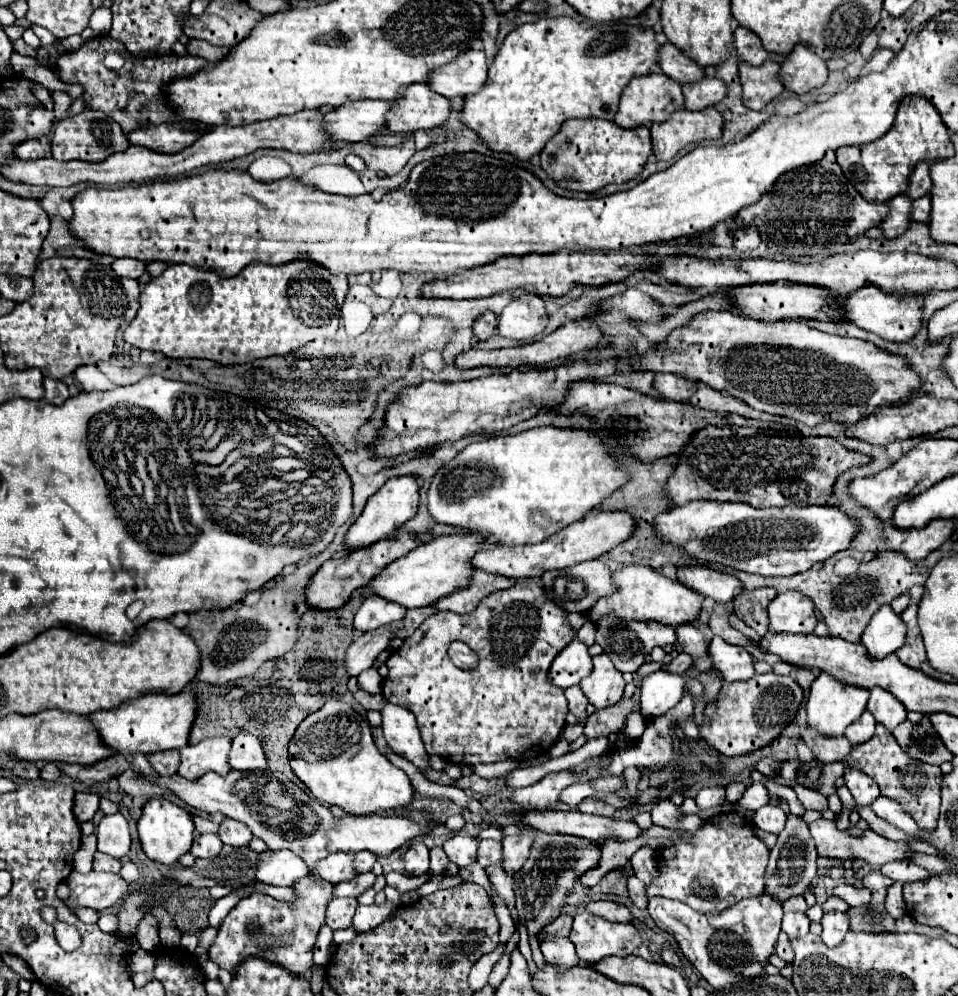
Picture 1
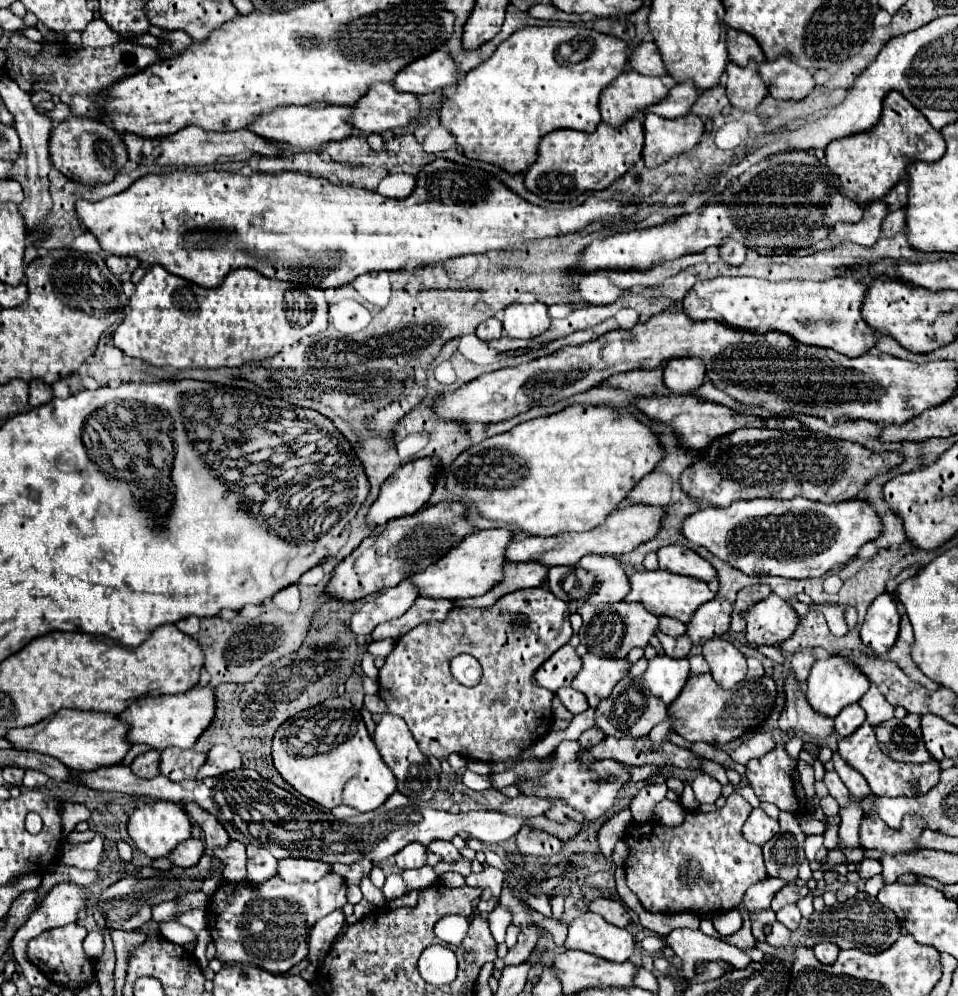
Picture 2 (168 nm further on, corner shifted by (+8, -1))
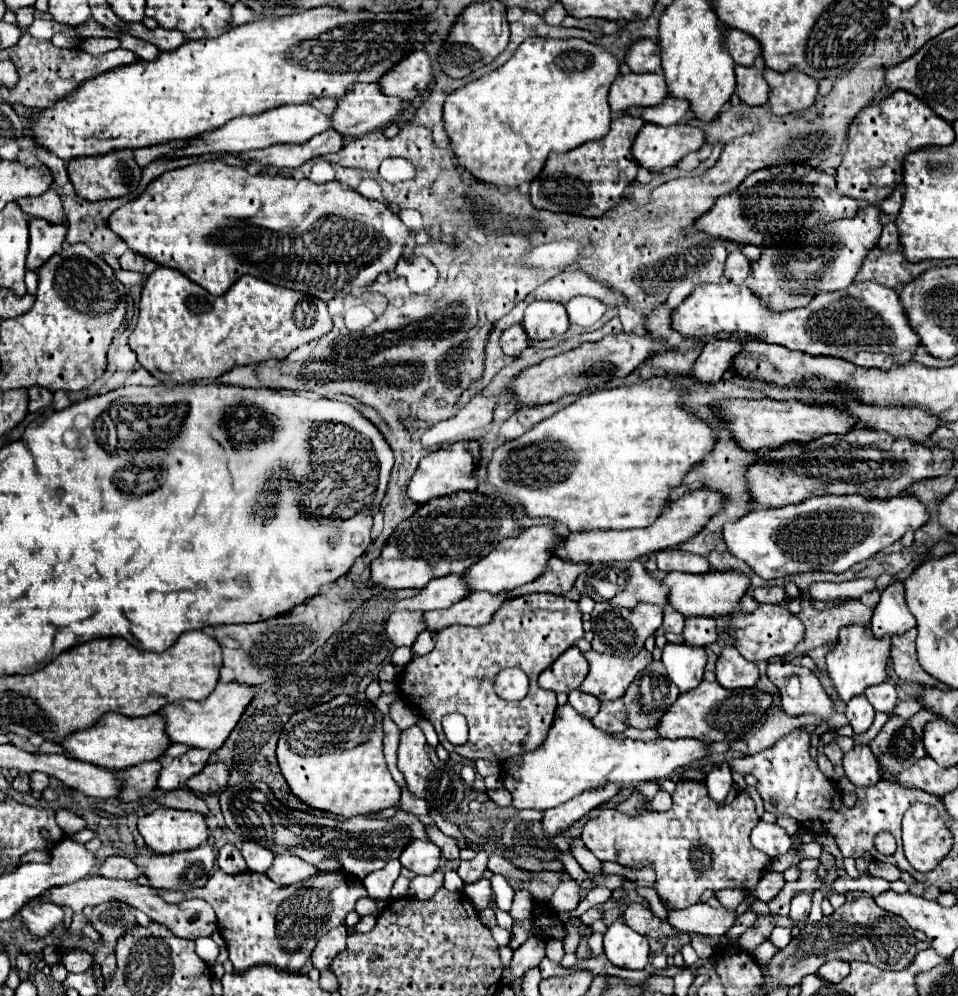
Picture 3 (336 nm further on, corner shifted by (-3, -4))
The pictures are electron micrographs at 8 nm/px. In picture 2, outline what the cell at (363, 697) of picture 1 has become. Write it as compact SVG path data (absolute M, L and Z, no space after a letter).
M365 695L365 707L371 713L385 713L387 711L385 701L381 701L381 697L377 697L377 695Z

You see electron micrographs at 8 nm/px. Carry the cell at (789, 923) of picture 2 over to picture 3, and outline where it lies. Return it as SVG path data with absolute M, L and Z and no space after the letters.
M800 892L792 898L790 904L790 918L792 920L806 920L812 906L812 892Z

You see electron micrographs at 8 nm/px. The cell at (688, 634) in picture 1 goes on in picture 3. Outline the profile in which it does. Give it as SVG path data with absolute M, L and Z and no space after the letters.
M670 604L664 606L664 622L662 622L662 630L664 632L674 632L674 634L682 634L684 628L684 616L674 610Z

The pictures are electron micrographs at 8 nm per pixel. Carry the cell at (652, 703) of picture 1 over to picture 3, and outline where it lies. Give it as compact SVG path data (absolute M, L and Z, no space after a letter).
M672 644L664 646L662 662L668 670L670 680L680 688L680 692L688 692L702 682L706 652L704 648L694 648L690 644Z

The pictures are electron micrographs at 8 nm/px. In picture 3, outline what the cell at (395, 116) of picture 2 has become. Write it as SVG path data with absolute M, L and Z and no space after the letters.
M352 84L352 88L348 88L348 92L344 94L344 98L338 100L336 110L330 116L330 126L344 134L344 136L362 136L366 132L372 132L376 128L382 128L390 122L394 122L394 118L398 116L398 112L402 110L402 102L396 96L384 96L378 88L378 84Z

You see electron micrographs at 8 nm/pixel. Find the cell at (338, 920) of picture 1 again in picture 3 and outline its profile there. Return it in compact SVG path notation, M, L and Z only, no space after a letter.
M346 926L334 928L334 930L330 930L328 934L324 934L324 936L316 942L316 948L314 948L314 952L312 952L312 964L314 964L318 970L328 968L330 962L332 962L332 958L336 958L336 956L346 948L346 936L348 936Z

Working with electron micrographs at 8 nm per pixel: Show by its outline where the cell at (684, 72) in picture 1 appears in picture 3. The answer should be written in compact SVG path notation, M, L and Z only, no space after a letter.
M644 38L638 40L630 46L630 50L626 52L624 62L630 66L632 72L660 72L660 50L658 44Z

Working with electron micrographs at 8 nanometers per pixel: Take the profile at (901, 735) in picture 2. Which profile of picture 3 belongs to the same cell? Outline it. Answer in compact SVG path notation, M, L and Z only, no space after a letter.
M920 710L908 720L896 716L890 718L882 726L878 736L868 744L878 758L878 764L894 774L924 758L926 752L922 748L922 730L924 724L934 718L936 716L928 710Z

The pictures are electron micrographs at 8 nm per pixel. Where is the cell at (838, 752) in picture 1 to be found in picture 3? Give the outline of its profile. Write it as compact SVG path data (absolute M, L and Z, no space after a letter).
M778 660L768 662L766 674L780 690L782 708L786 714L814 714L824 720L832 716L834 702L824 692L820 680L808 668Z

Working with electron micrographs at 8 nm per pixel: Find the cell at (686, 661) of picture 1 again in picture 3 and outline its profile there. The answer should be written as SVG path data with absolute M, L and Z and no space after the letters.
M690 616L684 624L684 640L692 646L708 646L716 642L718 630L716 620L706 616Z

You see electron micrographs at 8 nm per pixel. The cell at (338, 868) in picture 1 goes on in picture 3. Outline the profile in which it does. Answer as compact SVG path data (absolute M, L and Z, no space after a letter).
M286 852L286 854L278 854L274 858L274 862L266 874L270 876L270 880L274 880L278 884L290 886L290 884L298 884L298 882L308 880L308 876L312 876L312 872L316 872L316 868L312 864Z

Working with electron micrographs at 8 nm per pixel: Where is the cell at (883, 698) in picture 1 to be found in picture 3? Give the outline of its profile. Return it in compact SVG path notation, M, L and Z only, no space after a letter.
M888 680L882 682L882 684L876 684L872 688L868 688L864 694L866 694L866 698L870 700L870 704L874 706L876 712L890 714L896 708L898 694L896 694L896 688Z

